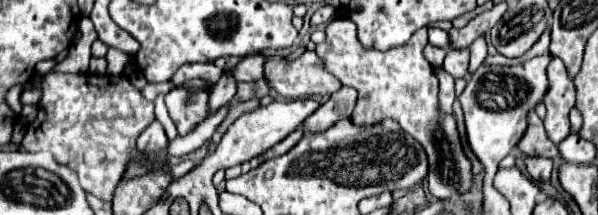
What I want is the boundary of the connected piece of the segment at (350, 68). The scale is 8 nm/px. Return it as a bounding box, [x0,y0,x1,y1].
[315,17,473,199]

